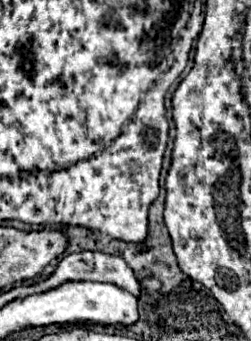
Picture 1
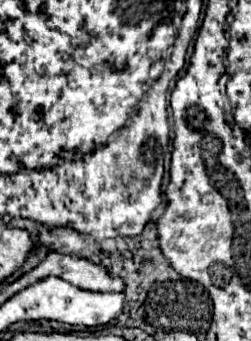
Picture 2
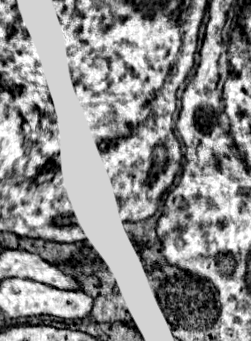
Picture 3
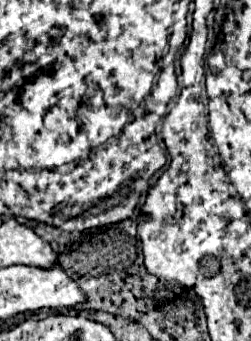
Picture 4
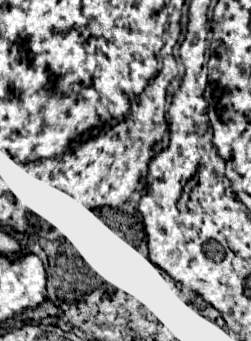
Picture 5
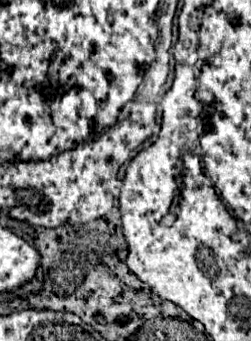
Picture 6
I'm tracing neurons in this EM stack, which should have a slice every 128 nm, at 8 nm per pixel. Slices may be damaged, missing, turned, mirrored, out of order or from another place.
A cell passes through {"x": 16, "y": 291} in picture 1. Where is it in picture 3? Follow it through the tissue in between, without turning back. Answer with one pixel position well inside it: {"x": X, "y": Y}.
{"x": 14, "y": 263}

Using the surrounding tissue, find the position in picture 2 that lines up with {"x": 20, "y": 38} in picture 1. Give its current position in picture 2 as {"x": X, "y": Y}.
{"x": 23, "y": 38}

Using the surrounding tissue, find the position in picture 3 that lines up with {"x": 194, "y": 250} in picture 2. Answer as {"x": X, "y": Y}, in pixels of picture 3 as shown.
{"x": 204, "y": 243}

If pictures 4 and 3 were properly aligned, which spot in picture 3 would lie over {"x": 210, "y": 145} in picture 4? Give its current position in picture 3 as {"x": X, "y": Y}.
{"x": 219, "y": 141}

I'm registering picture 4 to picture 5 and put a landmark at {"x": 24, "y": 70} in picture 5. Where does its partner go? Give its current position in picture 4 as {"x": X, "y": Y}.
{"x": 18, "y": 77}

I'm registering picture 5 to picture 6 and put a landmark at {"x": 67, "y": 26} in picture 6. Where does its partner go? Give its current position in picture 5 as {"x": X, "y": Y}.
{"x": 75, "y": 12}

